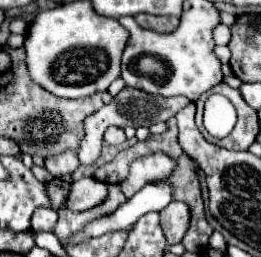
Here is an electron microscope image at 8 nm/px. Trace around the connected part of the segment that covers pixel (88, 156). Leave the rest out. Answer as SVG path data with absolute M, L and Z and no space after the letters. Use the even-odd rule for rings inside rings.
M123 88L111 104L103 106L101 110L93 112L87 120L85 120L85 138L81 142L81 150L79 150L79 162L83 166L95 166L99 154L101 154L101 138L103 138L103 132L109 128L109 126L119 126L119 128L125 128L125 126L151 126L155 122L167 122L169 118L173 118L185 104L189 104L189 98L183 98L183 96L171 96L171 98L163 98L163 96L155 96L155 94L147 94L143 90L137 90L137 88Z

